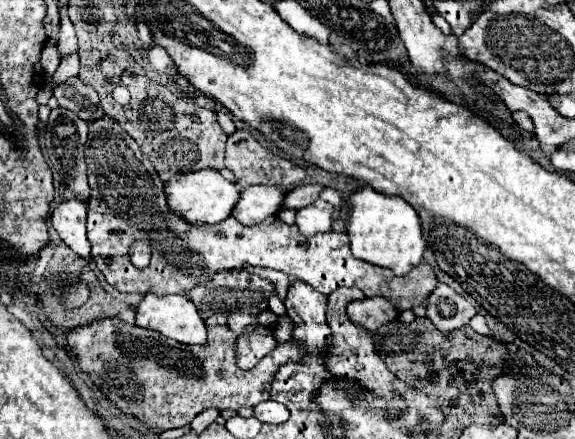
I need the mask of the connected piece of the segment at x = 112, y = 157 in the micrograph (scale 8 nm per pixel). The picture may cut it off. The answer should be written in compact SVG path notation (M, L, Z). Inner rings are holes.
M104 115L96 121L90 121L88 129L90 131L86 143L86 167L88 167L88 185L92 189L92 199L88 199L88 239L92 243L92 255L96 267L104 273L106 281L122 293L138 293L138 295L156 293L158 297L172 293L186 293L188 289L194 289L204 281L210 281L220 271L244 269L244 265L252 265L252 267L270 267L290 275L290 279L306 281L322 295L330 295L338 287L358 287L366 297L376 297L376 295L386 297L398 309L404 311L418 307L424 301L424 297L428 297L434 291L438 283L432 267L428 263L420 263L404 277L394 275L394 285L392 285L392 273L388 269L352 257L346 233L330 231L330 233L318 233L314 237L304 237L296 225L286 225L278 215L266 217L262 223L252 227L240 225L238 221L234 221L234 217L228 217L218 225L192 225L188 221L182 221L182 217L172 213L172 209L168 207L164 181L158 177L154 165L144 159L140 145L132 141L132 137L124 133L124 129L120 129L118 121L114 121L110 115ZM136 241L144 241L152 247L152 259L146 269L136 269L130 261L130 247Z

